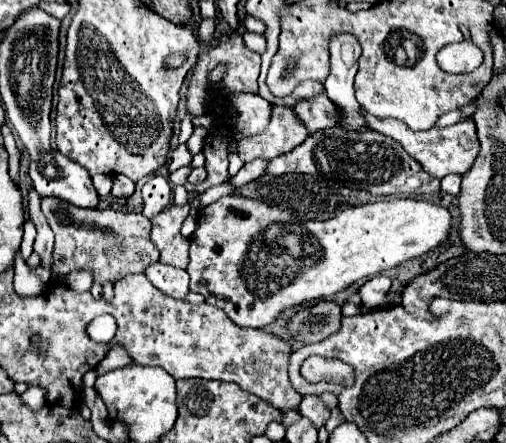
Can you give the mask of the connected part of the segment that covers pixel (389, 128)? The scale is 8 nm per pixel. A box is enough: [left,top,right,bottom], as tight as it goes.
[364,112,480,178]

